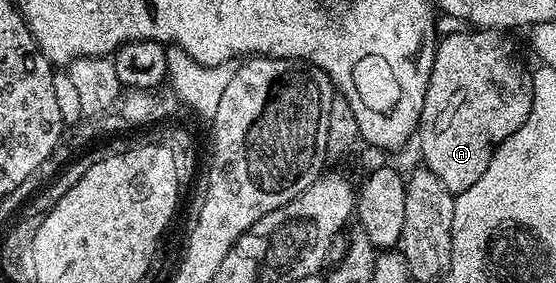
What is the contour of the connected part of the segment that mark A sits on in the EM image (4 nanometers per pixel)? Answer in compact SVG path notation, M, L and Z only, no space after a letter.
M465 29L469 31L455 31L452 35L447 35L438 40L435 48L435 60L433 61L433 69L431 70L431 80L429 81L429 89L425 93L425 105L423 112L419 118L419 130L417 132L417 143L419 139L419 151L423 154L426 170L432 171L434 175L441 181L441 185L445 185L453 193L463 192L476 181L481 181L481 173L487 171L489 161L493 157L495 148L499 147L513 133L517 133L517 129L521 129L521 125L525 125L525 121L531 112L531 76L528 68L523 68L521 60L515 56L515 47L506 39L508 37L502 30L484 30L484 29Z

